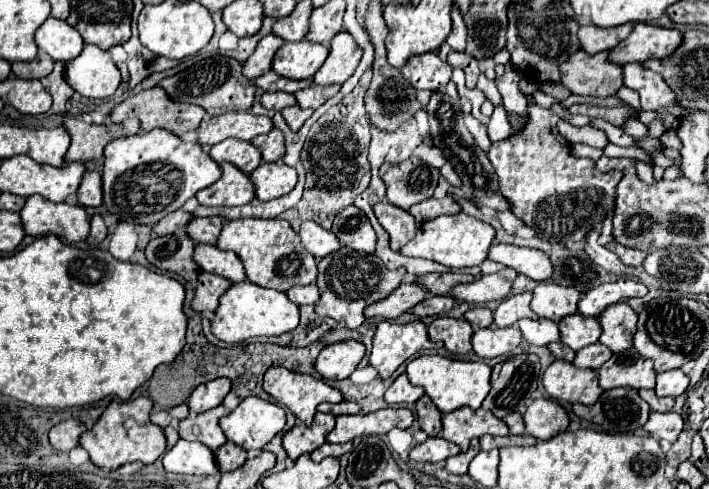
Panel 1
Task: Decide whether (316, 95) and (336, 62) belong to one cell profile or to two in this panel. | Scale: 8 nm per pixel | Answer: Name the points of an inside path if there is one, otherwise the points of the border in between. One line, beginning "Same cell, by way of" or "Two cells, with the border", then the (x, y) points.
Two cells, with the border (314, 84), (322, 86), (342, 84)

